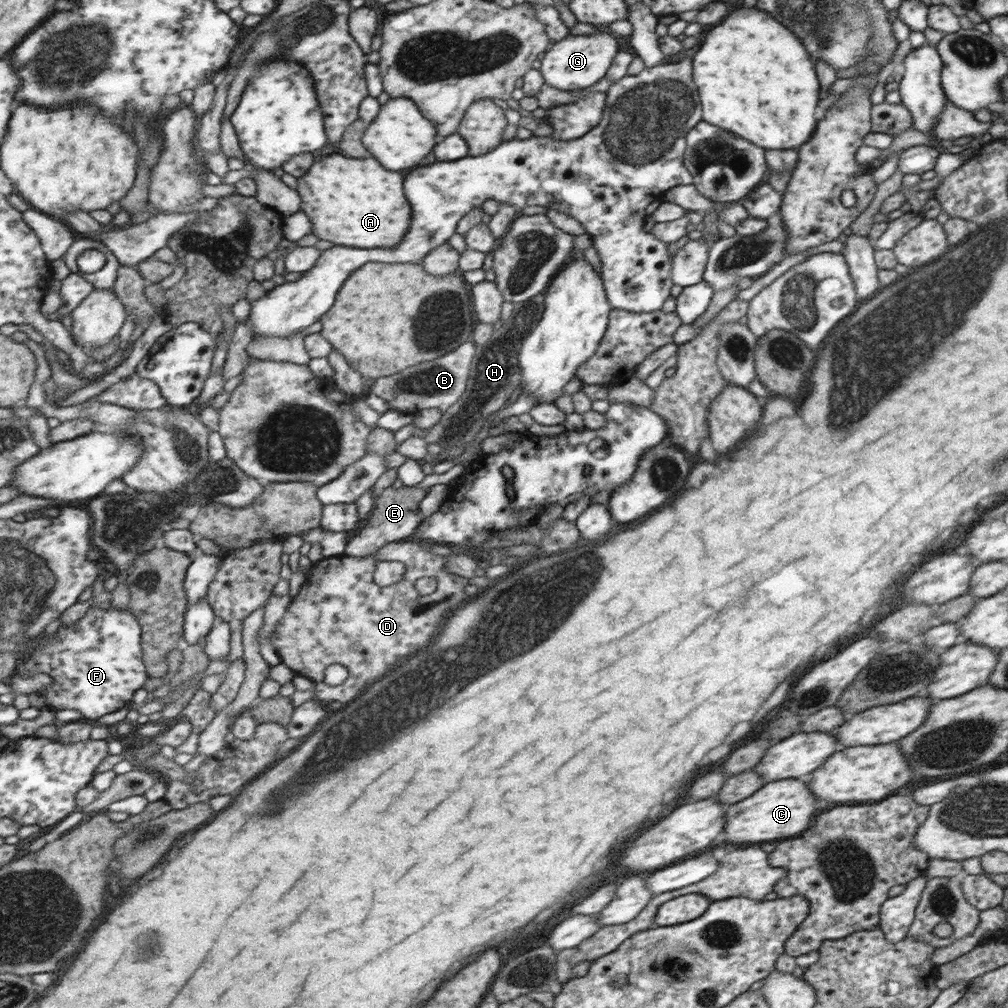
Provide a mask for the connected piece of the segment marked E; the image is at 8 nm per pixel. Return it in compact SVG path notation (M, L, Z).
M391 486L385 488L379 496L373 499L373 507L366 516L365 526L361 532L349 540L345 555L353 556L353 558L367 558L367 556L373 556L384 544L413 539L417 527L423 521L419 508L427 489L405 486L400 489L393 489Z

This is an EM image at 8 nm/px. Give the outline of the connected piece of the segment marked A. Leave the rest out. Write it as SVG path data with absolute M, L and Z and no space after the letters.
M329 156L313 166L307 176L299 180L297 190L303 196L301 211L305 211L313 220L313 234L320 239L331 240L349 248L391 248L401 242L407 232L407 220L411 222L411 207L403 196L401 188L403 176L399 172L389 172L377 164L373 158L345 158L345 156Z

